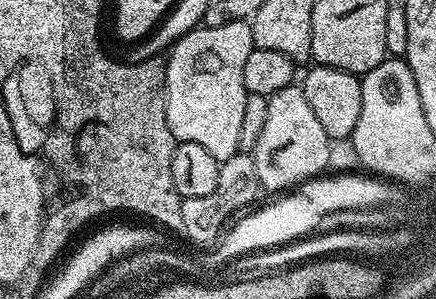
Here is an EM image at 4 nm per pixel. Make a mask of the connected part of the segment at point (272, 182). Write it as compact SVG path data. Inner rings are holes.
M302 85L281 88L281 92L268 97L267 103L269 112L265 115L261 137L257 139L253 151L257 180L264 191L287 192L309 178L320 177L330 167L327 165L331 162L332 143L317 116L313 116L313 108L309 108L309 100L305 100Z

